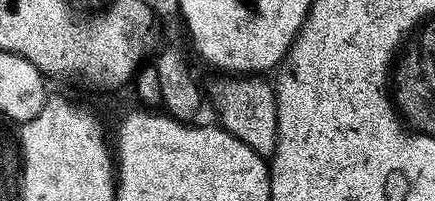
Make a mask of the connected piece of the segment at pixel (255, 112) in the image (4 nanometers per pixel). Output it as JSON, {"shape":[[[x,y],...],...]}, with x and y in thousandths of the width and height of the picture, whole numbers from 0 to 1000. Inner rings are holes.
{"shape":[[[533,373],[501,383],[492,438],[478,473],[492,488],[492,532],[501,547],[499,607],[524,662],[533,662],[570,741],[605,781],[628,776],[639,697],[639,527],[634,522],[634,433],[611,383],[593,373]]]}

